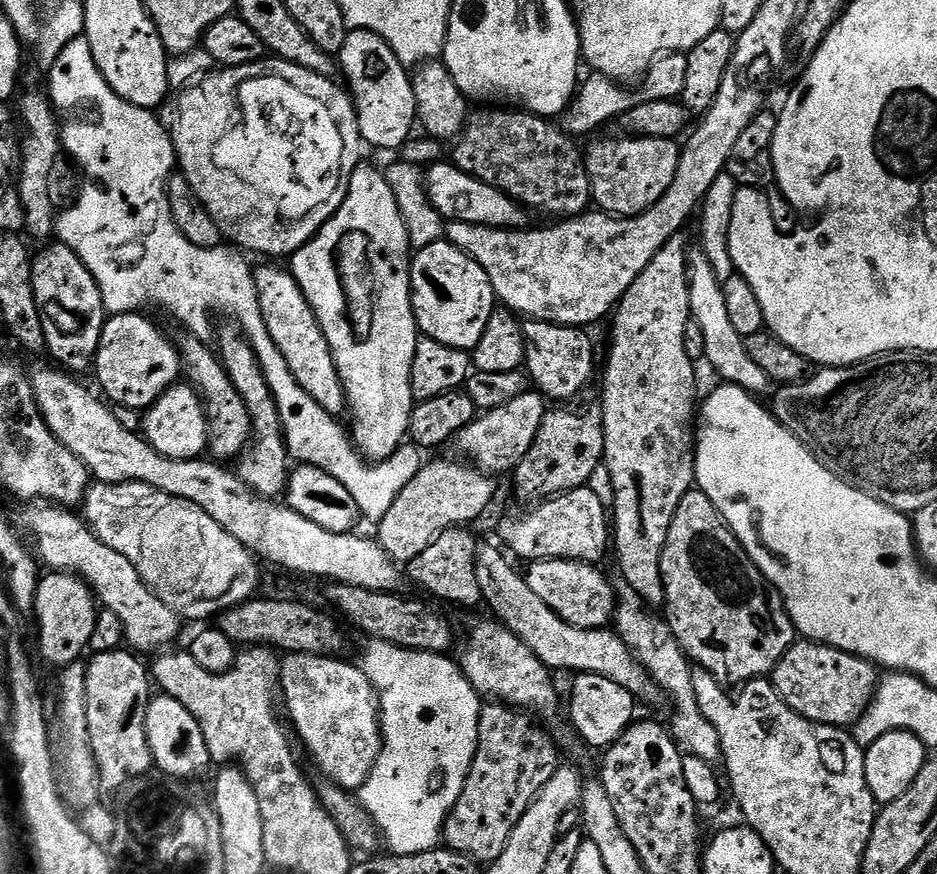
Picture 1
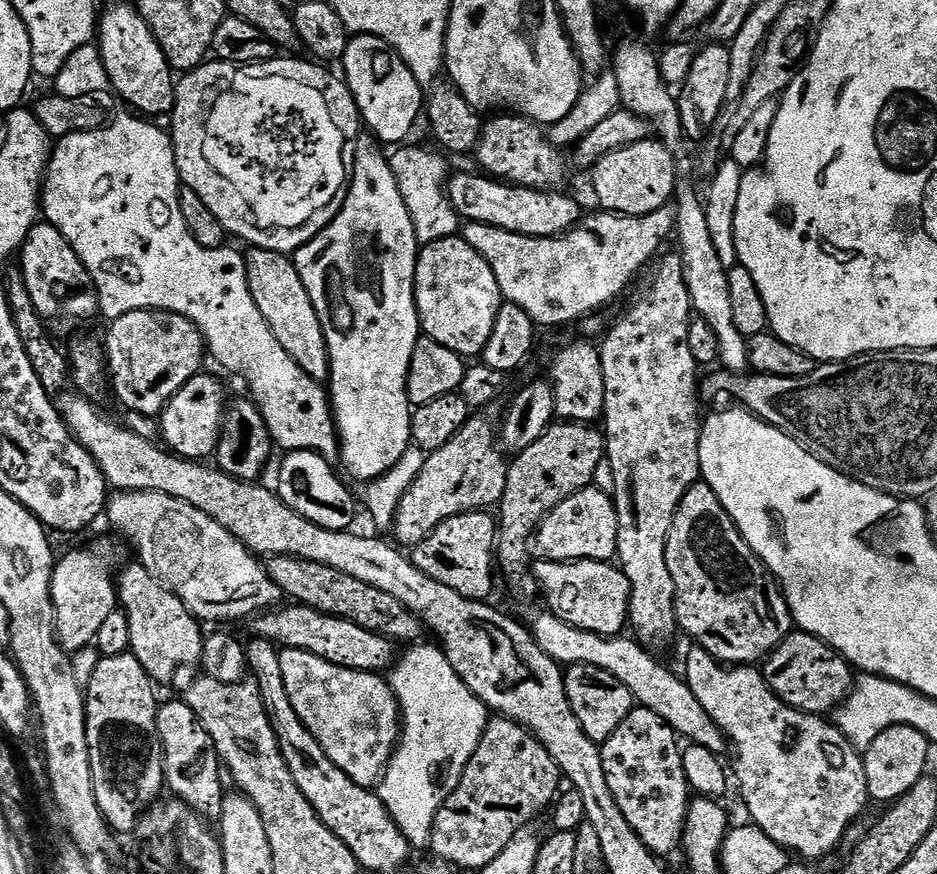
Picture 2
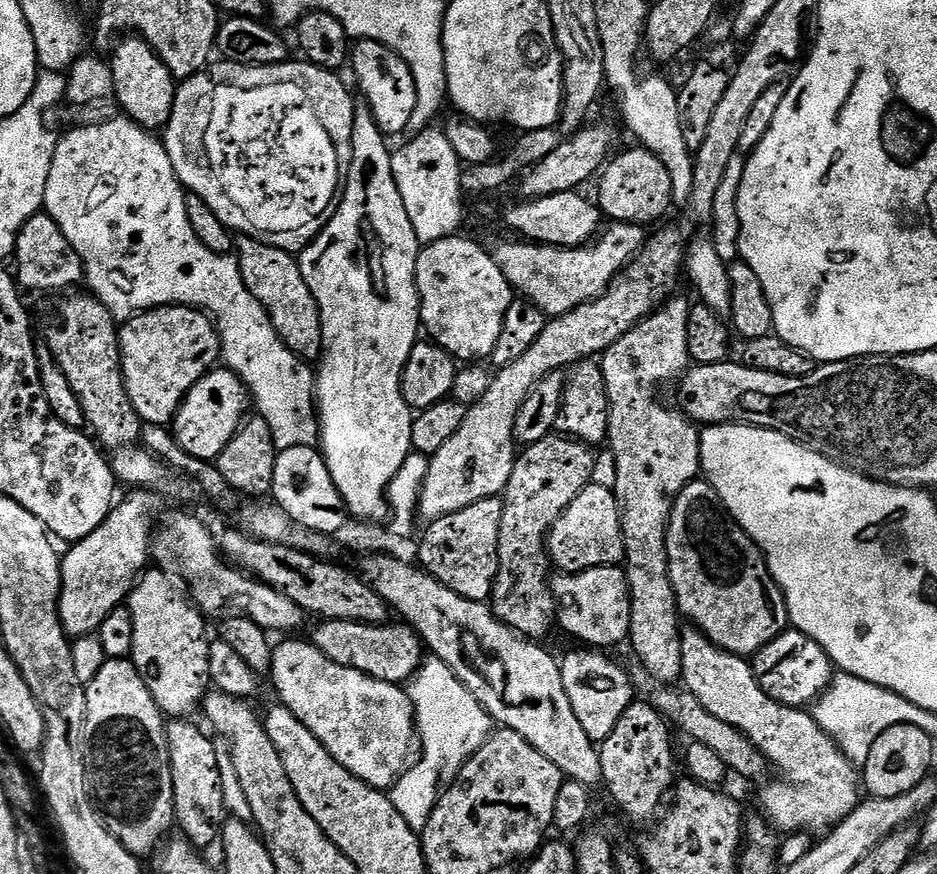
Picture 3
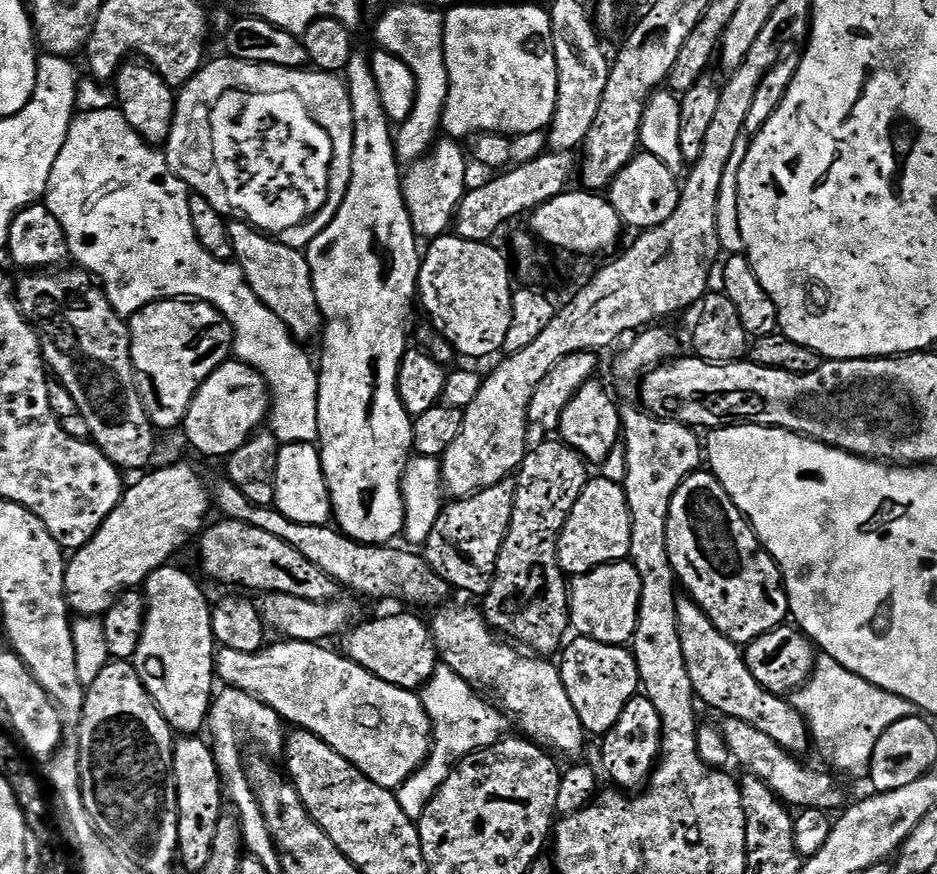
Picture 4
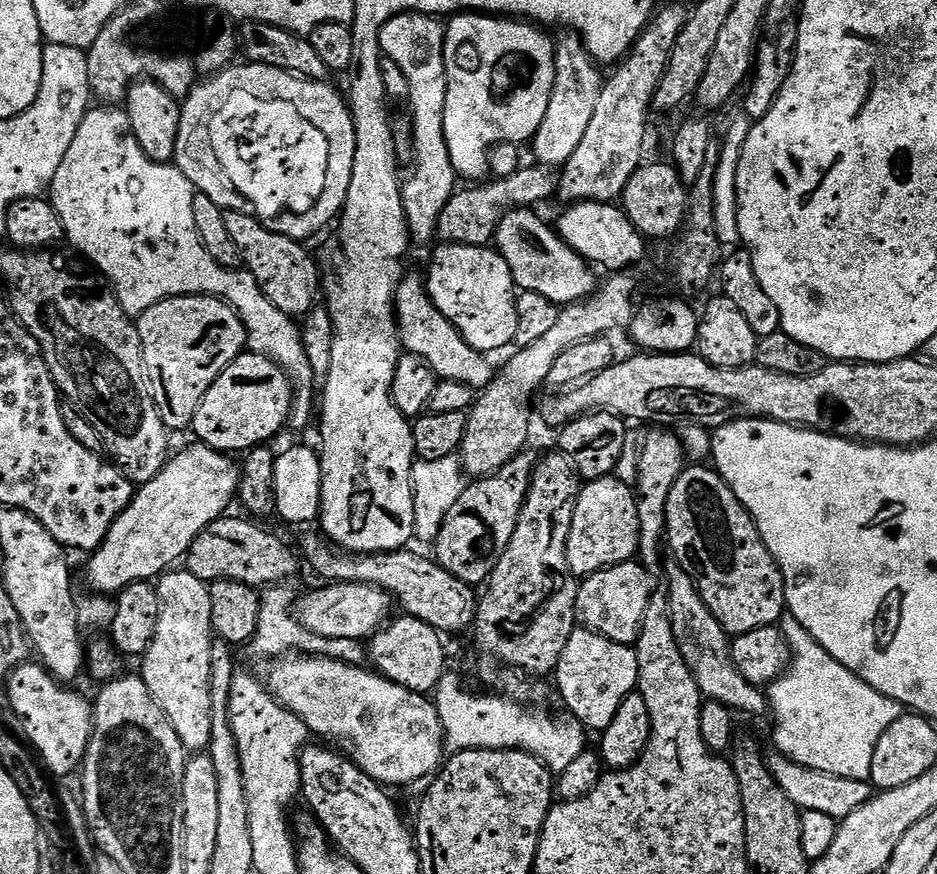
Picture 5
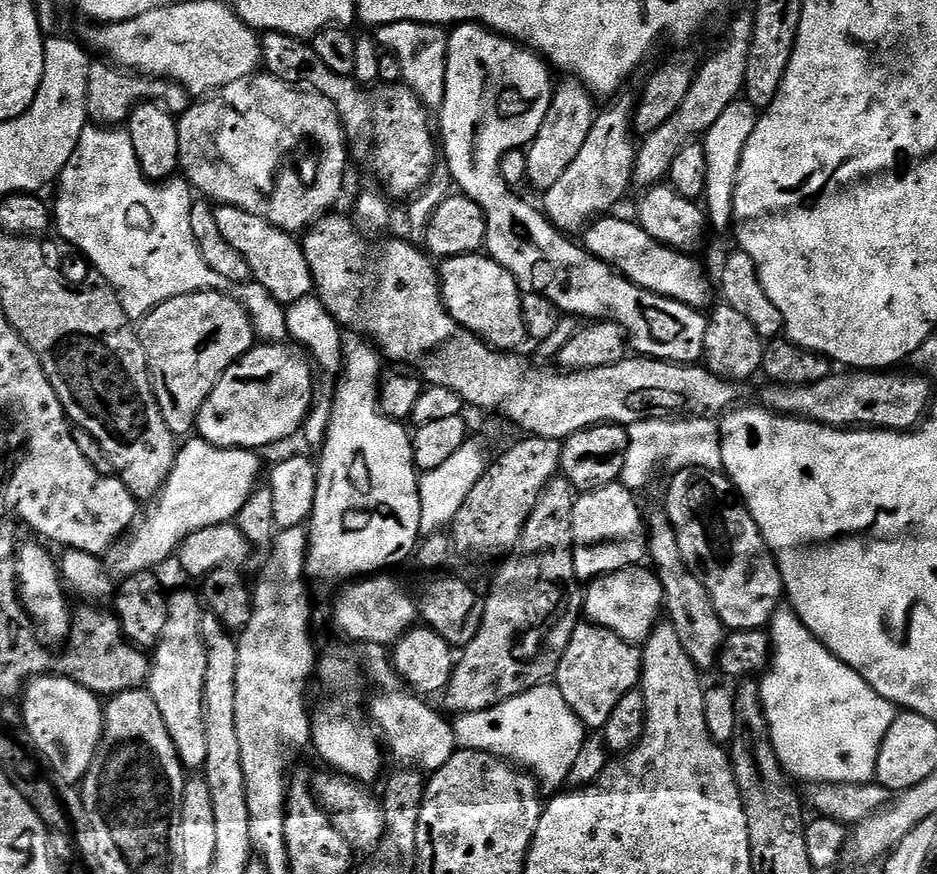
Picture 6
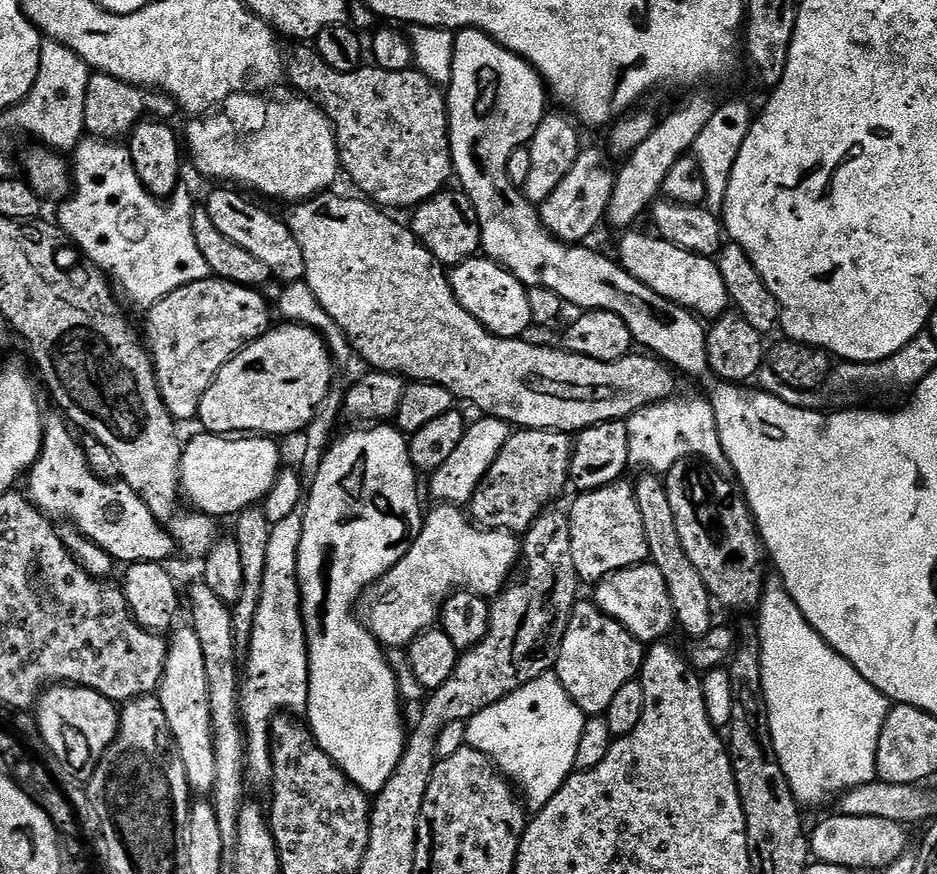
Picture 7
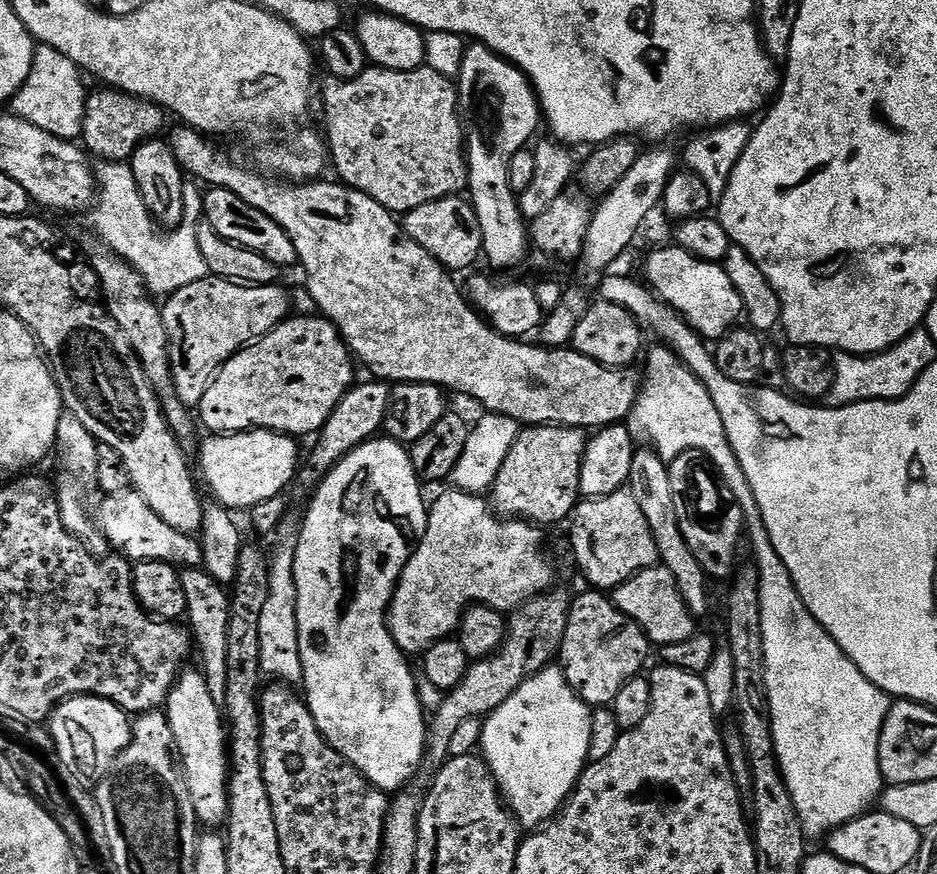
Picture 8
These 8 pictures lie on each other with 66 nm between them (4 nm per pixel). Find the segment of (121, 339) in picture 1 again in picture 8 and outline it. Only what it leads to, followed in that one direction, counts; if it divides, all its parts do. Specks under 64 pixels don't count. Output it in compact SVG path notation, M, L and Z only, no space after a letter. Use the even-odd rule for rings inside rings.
M205 278L182 286L163 301L172 381L180 401L198 406L221 366L241 348L257 341L290 316L289 289L275 284L235 284Z

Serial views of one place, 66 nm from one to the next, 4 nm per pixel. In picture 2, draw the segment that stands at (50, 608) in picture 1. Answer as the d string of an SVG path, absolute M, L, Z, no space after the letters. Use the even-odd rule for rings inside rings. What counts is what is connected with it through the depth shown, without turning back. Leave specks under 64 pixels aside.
M100 540L92 552L68 552L52 569L52 602L56 615L56 637L64 651L73 654L91 645L102 622L118 608L118 580L112 576L115 564L125 563L124 552L108 540Z

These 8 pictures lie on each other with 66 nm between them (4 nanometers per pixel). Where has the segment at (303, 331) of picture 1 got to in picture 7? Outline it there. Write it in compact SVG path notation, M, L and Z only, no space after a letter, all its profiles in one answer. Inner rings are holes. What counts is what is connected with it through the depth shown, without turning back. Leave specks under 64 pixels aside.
M216 186L208 196L206 207L210 214L210 219L214 221L214 226L230 238L230 242L238 242L242 250L250 250L262 266L268 268L273 277L276 276L281 282L303 281L304 263L302 262L302 246L294 238L294 234L288 228L283 219L271 216L264 208L259 208L252 200L247 200L244 196L239 196L236 191L228 186Z

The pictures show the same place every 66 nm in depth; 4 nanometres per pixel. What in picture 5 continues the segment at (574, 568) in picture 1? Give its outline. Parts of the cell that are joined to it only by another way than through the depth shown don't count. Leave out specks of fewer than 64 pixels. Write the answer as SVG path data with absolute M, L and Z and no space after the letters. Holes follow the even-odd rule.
M639 562L616 564L612 568L603 568L601 572L593 576L585 576L579 581L578 602L576 603L576 615L579 623L592 632L602 634L619 644L635 645L640 636L640 628L644 624L644 615L650 606L654 589L652 589L653 573Z

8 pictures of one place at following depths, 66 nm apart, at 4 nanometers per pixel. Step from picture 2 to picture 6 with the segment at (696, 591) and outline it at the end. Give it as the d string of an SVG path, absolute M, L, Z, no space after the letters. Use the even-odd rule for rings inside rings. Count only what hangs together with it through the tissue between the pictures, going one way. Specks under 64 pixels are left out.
M682 468L675 474L677 476L668 488L666 511L674 526L674 534L678 534L678 550L682 550L686 566L700 579L702 586L706 586L706 594L710 594L710 602L725 629L733 632L767 629L776 609L781 607L785 595L784 580L780 577L780 567L772 557L768 543L764 541L750 510L740 499L740 493L723 471Z

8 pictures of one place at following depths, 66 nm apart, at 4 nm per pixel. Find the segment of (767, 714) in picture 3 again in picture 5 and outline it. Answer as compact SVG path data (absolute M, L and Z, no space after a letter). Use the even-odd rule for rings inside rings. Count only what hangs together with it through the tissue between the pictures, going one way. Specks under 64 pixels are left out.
M669 559L663 565L662 572L668 575L668 616L672 619L674 626L674 638L678 642L678 650L686 662L686 666L696 679L701 693L709 700L717 700L725 706L740 712L765 712L770 708L769 701L766 699L757 685L746 682L738 670L738 666L732 661L732 649L730 647L730 637L724 628L714 618L710 612L700 588L682 570L682 566L674 559Z

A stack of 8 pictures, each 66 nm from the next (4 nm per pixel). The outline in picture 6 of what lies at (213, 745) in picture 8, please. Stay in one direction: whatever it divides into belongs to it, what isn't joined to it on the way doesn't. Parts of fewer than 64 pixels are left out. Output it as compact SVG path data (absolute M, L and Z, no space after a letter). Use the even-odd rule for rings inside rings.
M172 592L168 597L168 621L162 630L156 647L150 656L150 667L146 681L146 691L158 702L158 711L166 722L166 730L170 730L170 738L174 738L174 746L180 755L185 769L203 769L206 762L206 722L204 721L204 679L206 678L206 646L202 638L202 618L206 614L201 597L192 592Z

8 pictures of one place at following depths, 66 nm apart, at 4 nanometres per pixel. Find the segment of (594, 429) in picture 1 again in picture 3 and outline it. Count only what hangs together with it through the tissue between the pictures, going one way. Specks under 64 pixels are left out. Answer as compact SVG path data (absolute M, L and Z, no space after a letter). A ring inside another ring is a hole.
M553 434L542 438L538 442L527 445L517 455L516 465L510 474L510 482L502 493L502 530L498 530L498 574L496 585L492 587L490 607L492 613L506 626L516 629L521 636L537 642L543 641L544 635L551 630L552 624L557 623L558 609L556 596L552 593L550 583L550 557L546 551L548 534L552 531L552 524L578 498L584 487L592 483L594 462L597 453L589 445L580 440L573 440L570 436Z

